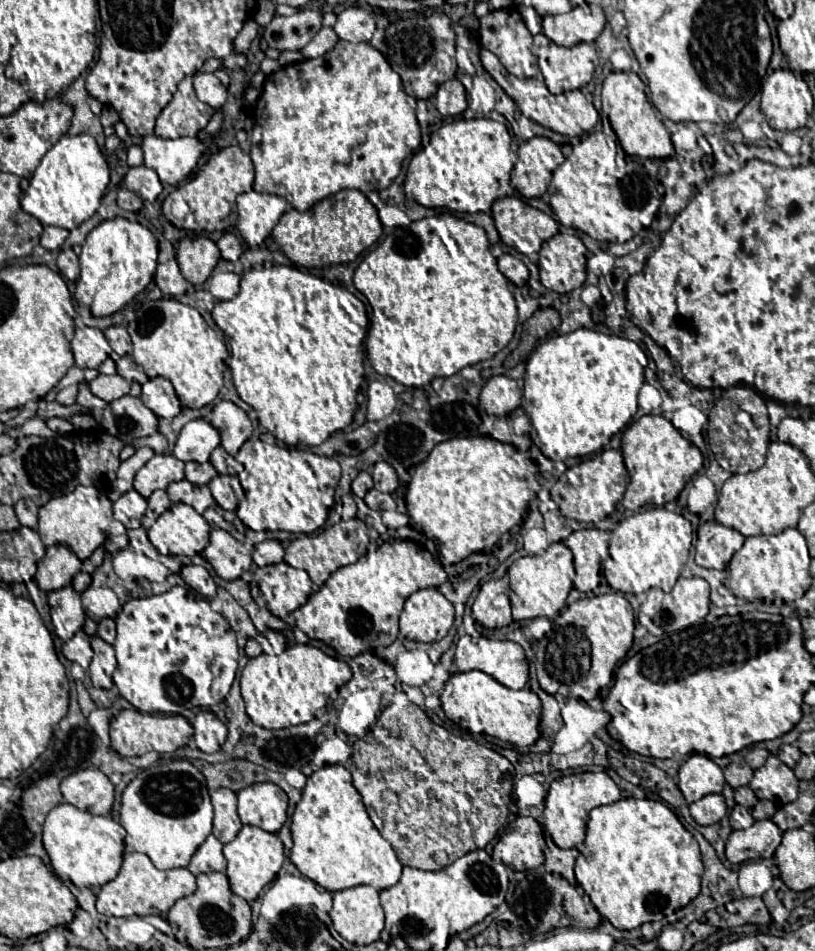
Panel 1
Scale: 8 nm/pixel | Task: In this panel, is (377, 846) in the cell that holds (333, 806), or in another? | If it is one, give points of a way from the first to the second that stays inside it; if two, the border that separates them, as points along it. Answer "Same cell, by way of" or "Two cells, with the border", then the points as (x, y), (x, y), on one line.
Same cell, by way of (351, 827)

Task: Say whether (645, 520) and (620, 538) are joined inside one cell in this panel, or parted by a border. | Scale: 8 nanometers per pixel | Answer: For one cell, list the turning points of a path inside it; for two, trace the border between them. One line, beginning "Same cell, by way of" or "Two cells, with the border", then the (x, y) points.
Same cell, by way of (630, 525)

